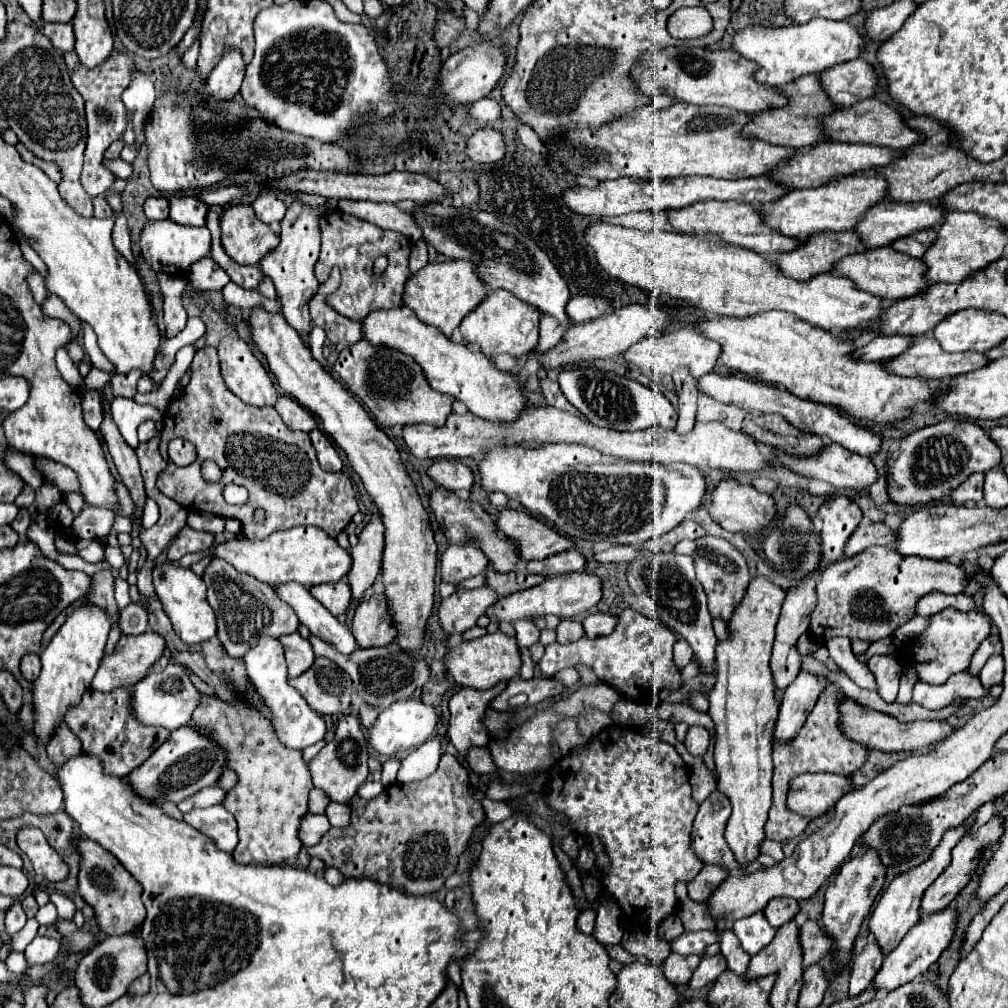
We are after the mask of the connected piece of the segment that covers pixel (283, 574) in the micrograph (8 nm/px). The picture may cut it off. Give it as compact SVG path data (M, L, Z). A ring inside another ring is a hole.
M294 527L288 531L276 531L262 541L230 539L218 547L216 557L224 557L240 573L248 573L268 585L296 581L306 589L320 583L336 583L352 567L350 553L342 549L336 543L336 539L328 537L324 531L316 527Z

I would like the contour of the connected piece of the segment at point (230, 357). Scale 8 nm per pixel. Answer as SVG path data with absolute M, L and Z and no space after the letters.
M224 337L218 345L218 357L220 357L220 373L222 373L226 387L234 395L238 395L244 403L254 405L254 407L264 407L264 405L276 403L278 393L274 389L274 383L246 341L242 341L240 337Z

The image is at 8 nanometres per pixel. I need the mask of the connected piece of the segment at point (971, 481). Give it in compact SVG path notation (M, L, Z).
M972 473L972 477L968 477L968 481L964 481L956 491L952 491L954 503L980 501L982 499L982 485L984 485L984 473Z

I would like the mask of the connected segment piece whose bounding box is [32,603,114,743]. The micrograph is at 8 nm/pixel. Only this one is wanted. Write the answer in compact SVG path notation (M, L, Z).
M84 603L82 607L74 609L66 623L60 627L60 631L52 637L52 641L42 651L42 673L34 681L32 697L34 697L34 711L36 711L36 723L34 733L40 741L48 741L54 733L54 729L64 721L66 711L72 705L78 705L82 693L92 683L92 677L104 657L104 647L108 641L108 633L114 625L114 619L100 607L94 607L90 603Z

